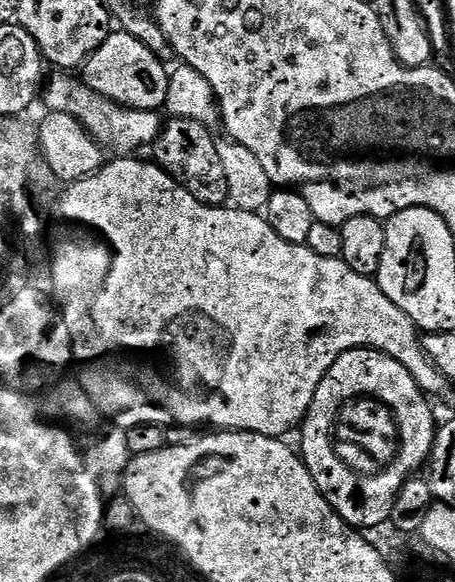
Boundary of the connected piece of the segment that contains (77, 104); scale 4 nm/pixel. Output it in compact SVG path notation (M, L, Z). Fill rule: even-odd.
M58 75L62 77L54 77L45 82L44 85L44 101L46 97L46 109L51 113L67 113L72 115L84 128L93 135L95 141L99 145L105 147L107 150L119 149L117 152L122 155L134 155L145 147L153 146L158 137L162 134L162 126L164 124L163 118L158 118L159 114L152 109L129 109L126 105L118 105L112 99L101 97L95 89L90 88L89 85L78 81L77 76L74 75Z

